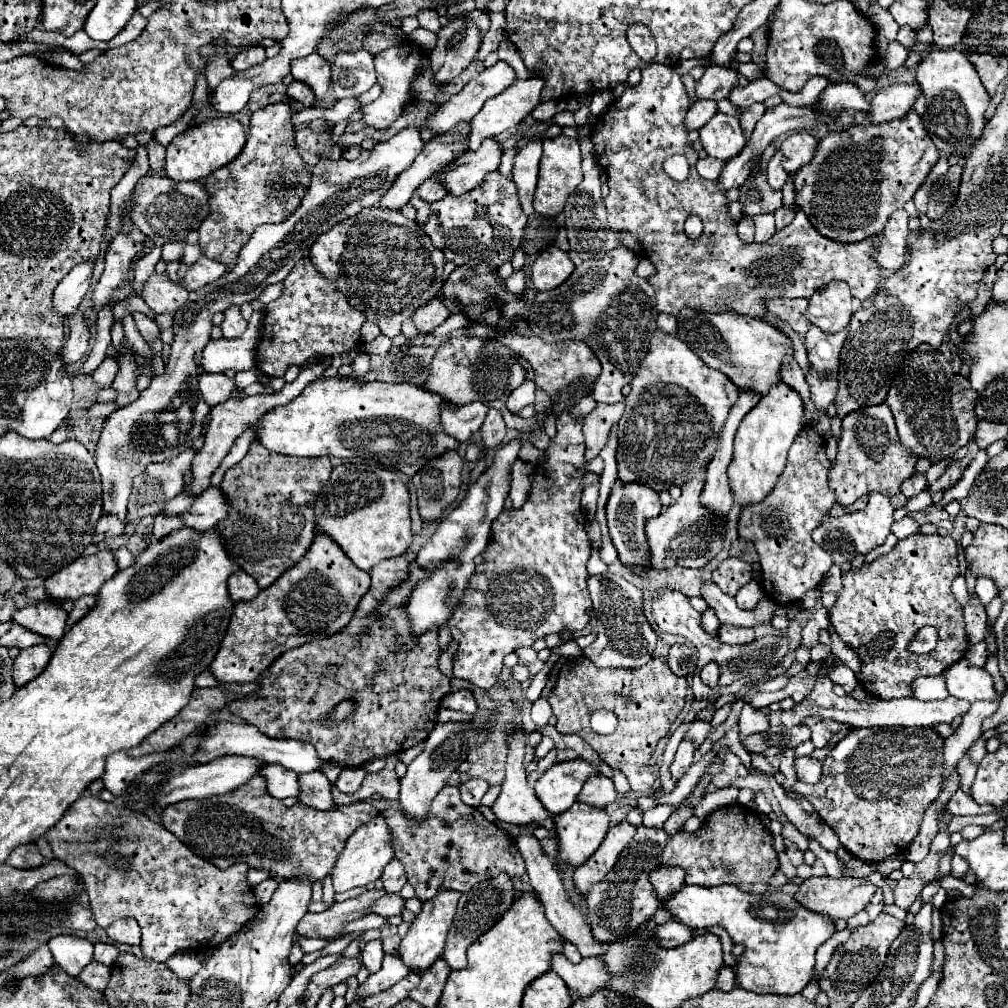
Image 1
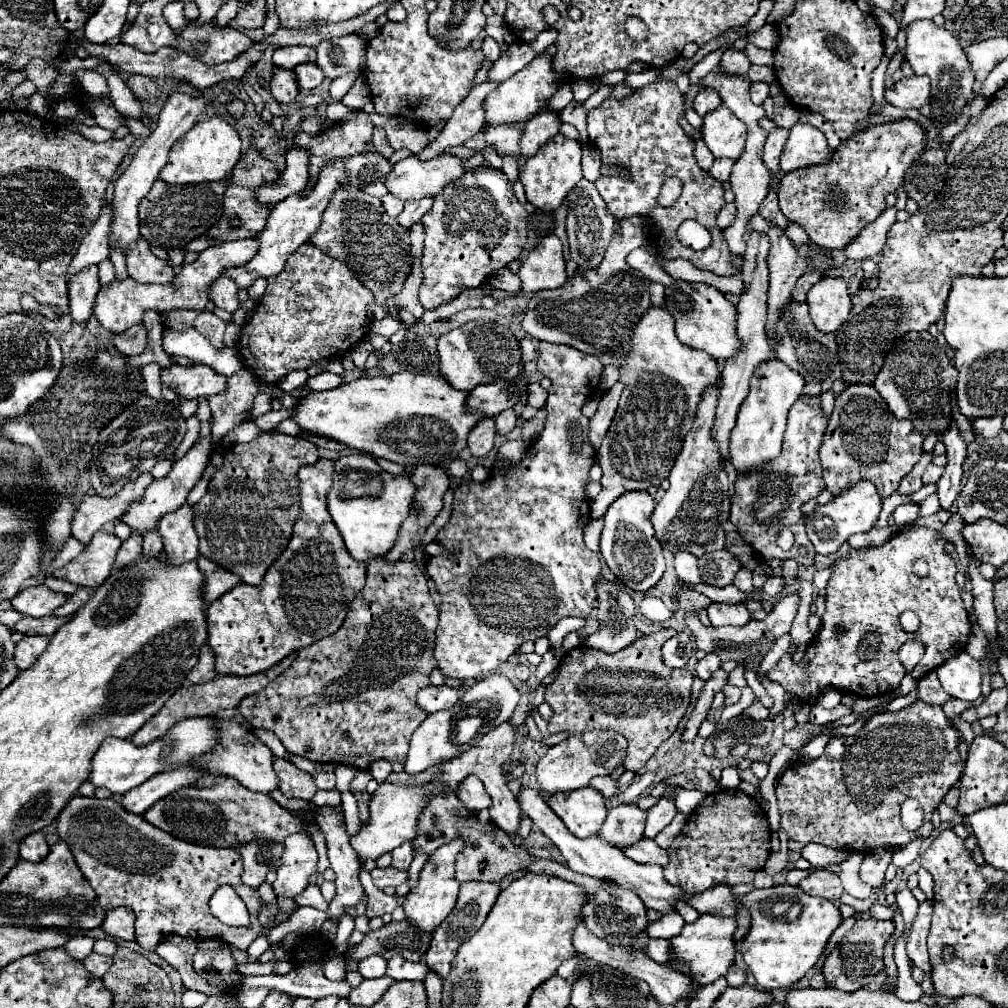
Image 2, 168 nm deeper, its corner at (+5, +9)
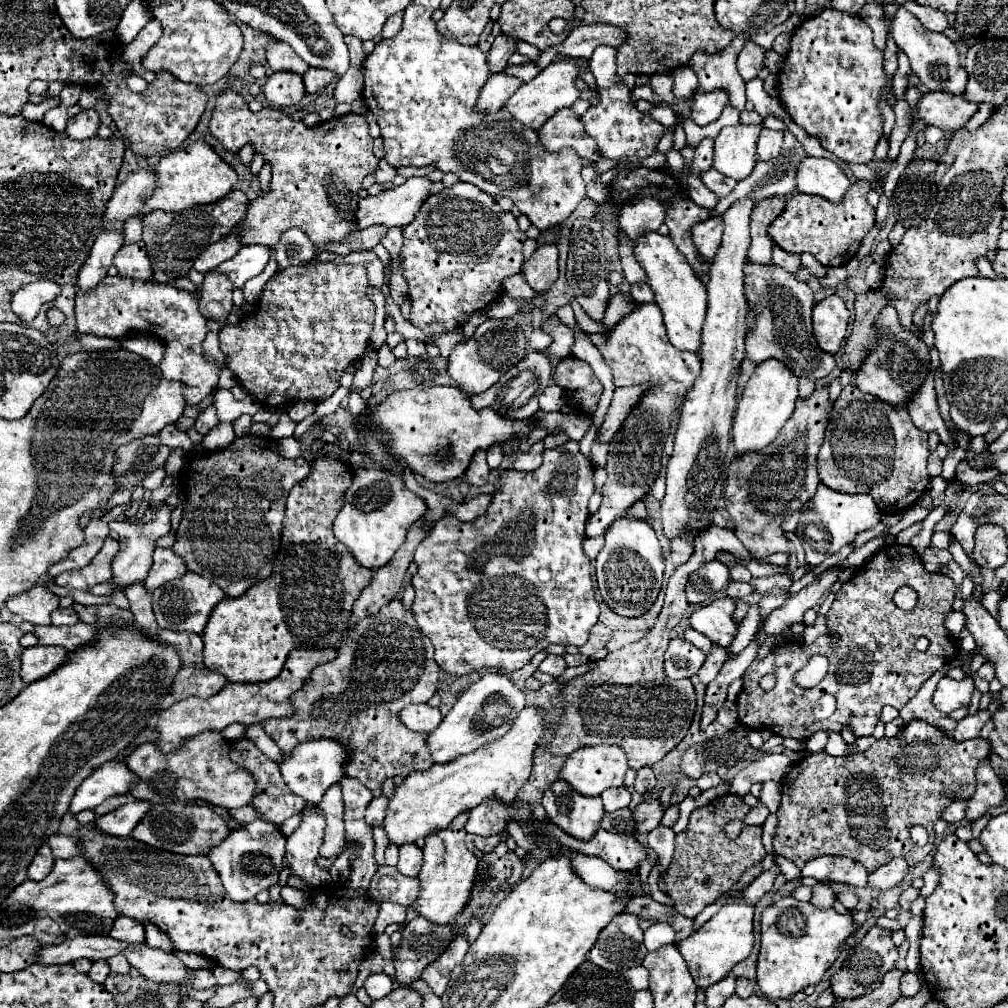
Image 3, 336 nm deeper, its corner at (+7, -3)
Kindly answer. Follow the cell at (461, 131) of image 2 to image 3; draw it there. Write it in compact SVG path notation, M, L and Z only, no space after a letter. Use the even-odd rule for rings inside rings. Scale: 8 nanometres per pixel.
M495 74L487 80L487 84L481 88L479 100L475 104L477 112L491 112L491 110L499 110L505 100L509 100L509 96L515 92L517 86L521 86L523 82L519 78L513 76L505 76L505 74Z

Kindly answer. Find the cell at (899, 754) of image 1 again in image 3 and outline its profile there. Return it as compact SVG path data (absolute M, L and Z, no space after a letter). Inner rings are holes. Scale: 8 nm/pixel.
M911 720L899 730L895 738L883 736L881 740L875 740L875 744L865 752L839 758L829 756L827 752L815 752L809 758L797 762L783 780L783 796L777 810L779 826L773 848L777 854L789 858L797 868L803 868L807 860L817 856L847 856L855 862L861 862L869 872L871 868L881 866L895 856L903 856L909 866L915 866L933 850L933 824L941 818L945 806L957 798L967 800L973 794L973 772L977 768L977 760L989 758L989 754L989 740L973 738L957 742L925 720ZM911 824L921 824L929 832L929 842L923 848L911 842L907 832L907 826Z

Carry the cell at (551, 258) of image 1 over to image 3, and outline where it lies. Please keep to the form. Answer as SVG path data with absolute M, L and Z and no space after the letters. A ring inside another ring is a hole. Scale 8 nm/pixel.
M541 246L523 264L523 274L535 292L547 292L557 280L557 246Z

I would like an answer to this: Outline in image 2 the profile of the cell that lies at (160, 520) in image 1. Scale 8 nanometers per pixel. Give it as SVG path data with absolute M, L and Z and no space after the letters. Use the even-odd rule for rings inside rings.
M157 530L153 532L147 532L145 538L143 538L143 556L145 558L151 558L151 556L159 556L163 550L163 544L161 544L161 536Z

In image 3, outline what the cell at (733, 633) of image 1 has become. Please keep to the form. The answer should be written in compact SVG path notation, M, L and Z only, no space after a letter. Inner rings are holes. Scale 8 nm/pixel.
M719 598L713 604L699 608L691 614L691 628L705 634L713 644L727 648L737 632L737 622L733 620L735 600Z

